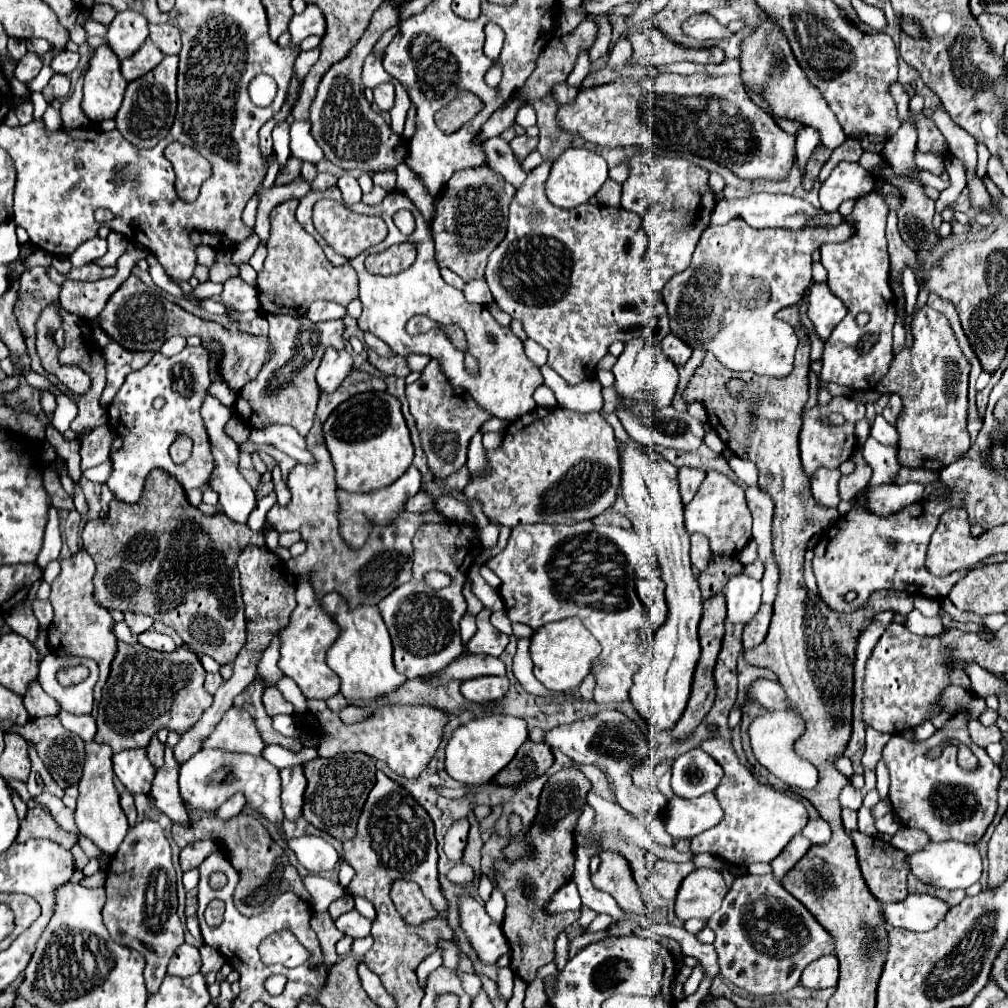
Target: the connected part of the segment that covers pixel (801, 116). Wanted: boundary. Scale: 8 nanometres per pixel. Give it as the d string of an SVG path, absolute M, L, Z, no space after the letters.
M765 15L765 21L761 23L761 27L755 29L755 33L747 37L741 45L741 69L743 69L741 79L771 105L775 115L783 119L793 119L817 129L825 149L833 151L845 141L845 133L841 131L841 125L837 123L833 111L829 111L829 105L825 103L825 99L821 99L821 93L809 83L807 75L801 71L801 67L797 67L795 61L797 59L793 59L787 39L781 35L773 19Z

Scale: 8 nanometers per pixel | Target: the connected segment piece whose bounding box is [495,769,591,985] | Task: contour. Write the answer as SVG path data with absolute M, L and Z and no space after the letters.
M563 769L551 775L543 787L541 805L533 829L527 833L533 835L533 859L519 859L517 863L509 863L507 859L503 859L495 867L495 881L503 889L507 899L503 931L511 943L511 969L527 985L537 977L539 967L555 961L557 935L563 933L581 915L580 910L545 915L541 911L541 903L545 903L549 895L561 889L573 877L573 829L577 825L577 817L581 813L581 805L585 803L589 787L591 785L587 777L579 769Z

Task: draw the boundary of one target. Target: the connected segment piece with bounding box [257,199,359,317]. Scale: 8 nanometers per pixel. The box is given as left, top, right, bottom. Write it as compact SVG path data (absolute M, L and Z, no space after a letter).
M291 199L275 207L270 214L270 236L263 271L257 275L257 291L265 313L291 313L303 317L309 303L317 299L349 305L359 295L357 273L351 265L333 267L319 243L297 221L295 212L299 201Z

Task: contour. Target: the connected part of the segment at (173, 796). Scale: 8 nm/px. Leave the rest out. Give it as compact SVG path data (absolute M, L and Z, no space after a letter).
M171 747L165 749L165 771L159 771L153 779L149 797L153 799L153 803L173 821L177 823L187 823L187 813L179 795L179 783L177 783L177 775L179 775L179 765L173 759L173 751Z

